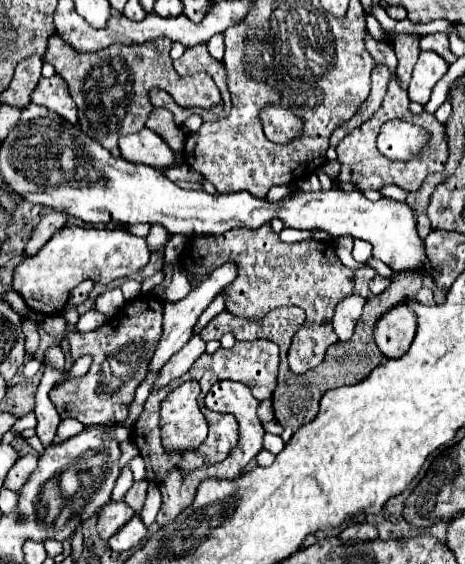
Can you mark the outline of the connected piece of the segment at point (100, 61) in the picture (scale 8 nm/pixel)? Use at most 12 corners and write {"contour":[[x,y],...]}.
{"contour":[[58,35],[48,61],[68,83],[92,139],[136,133],[148,89],[180,107],[222,111],[207,73],[180,77],[170,45],[72,51]]}

